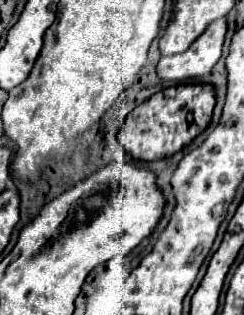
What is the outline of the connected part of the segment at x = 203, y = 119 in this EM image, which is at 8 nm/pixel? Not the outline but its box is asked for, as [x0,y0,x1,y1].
[118,84,216,160]

